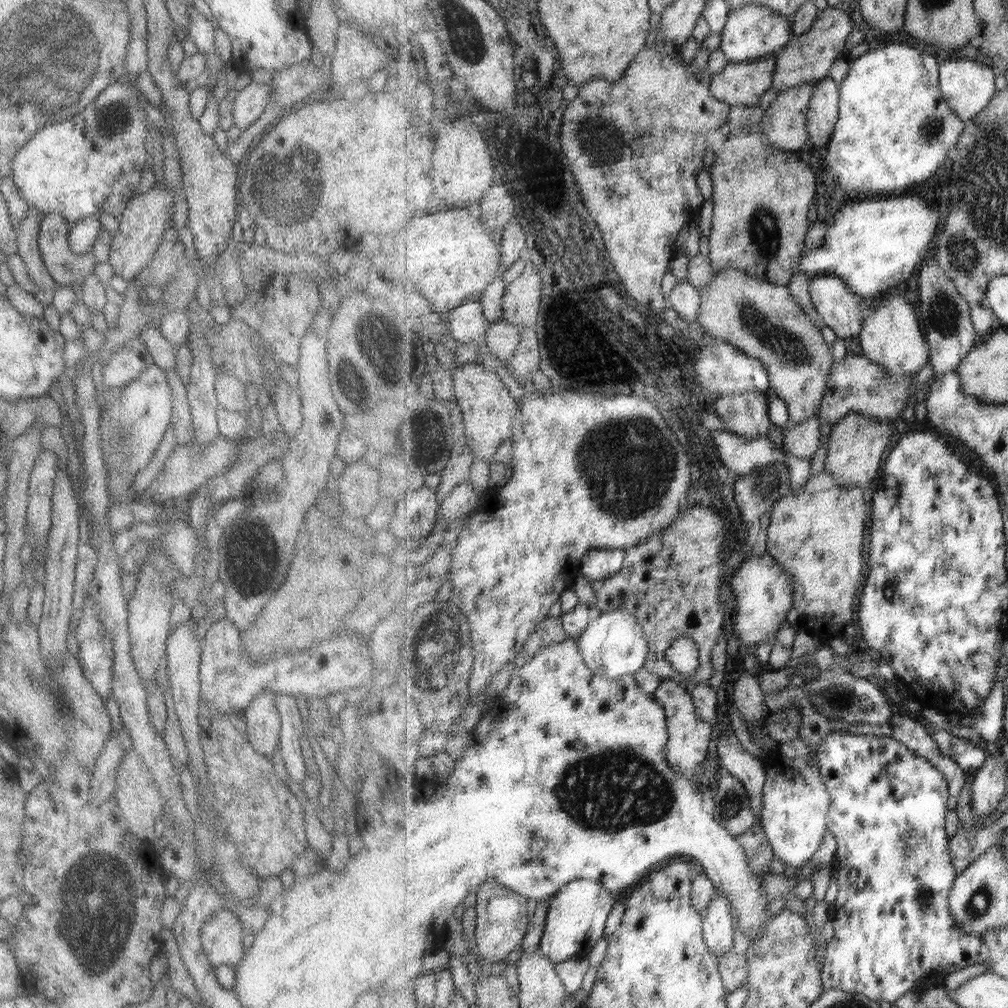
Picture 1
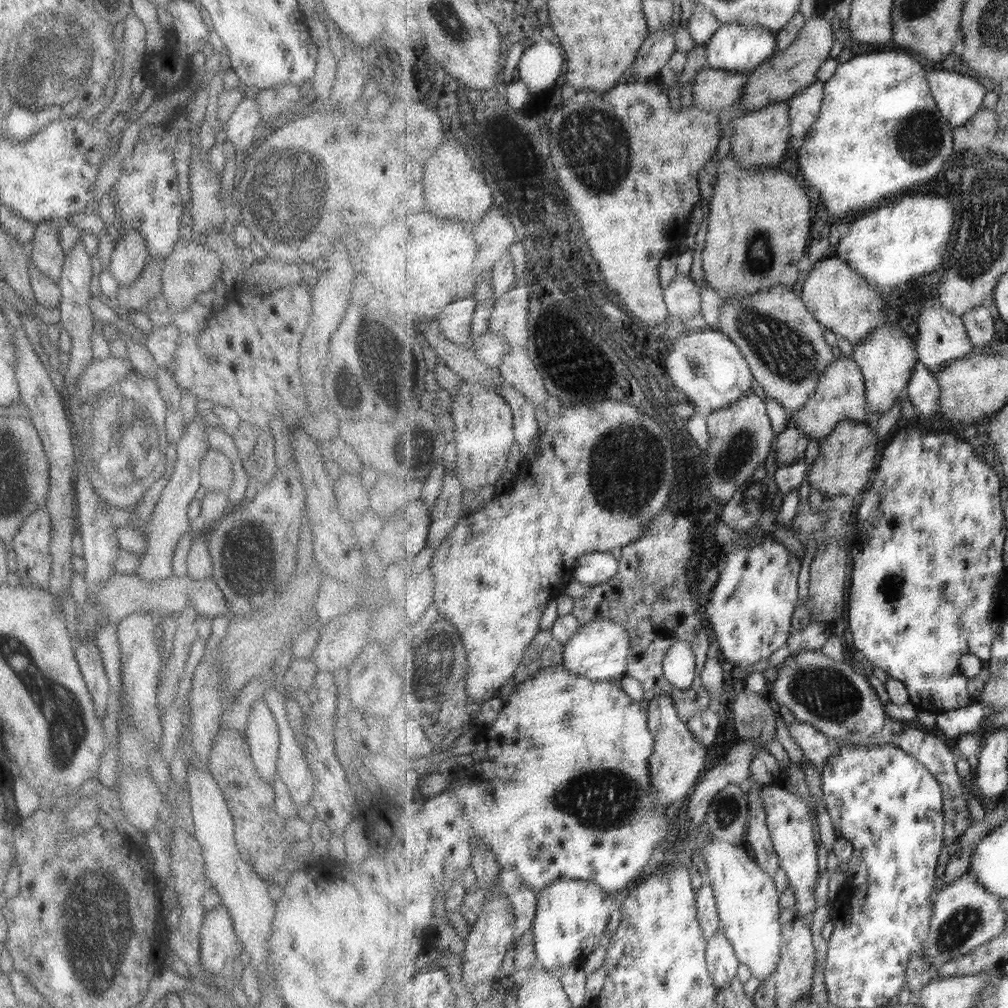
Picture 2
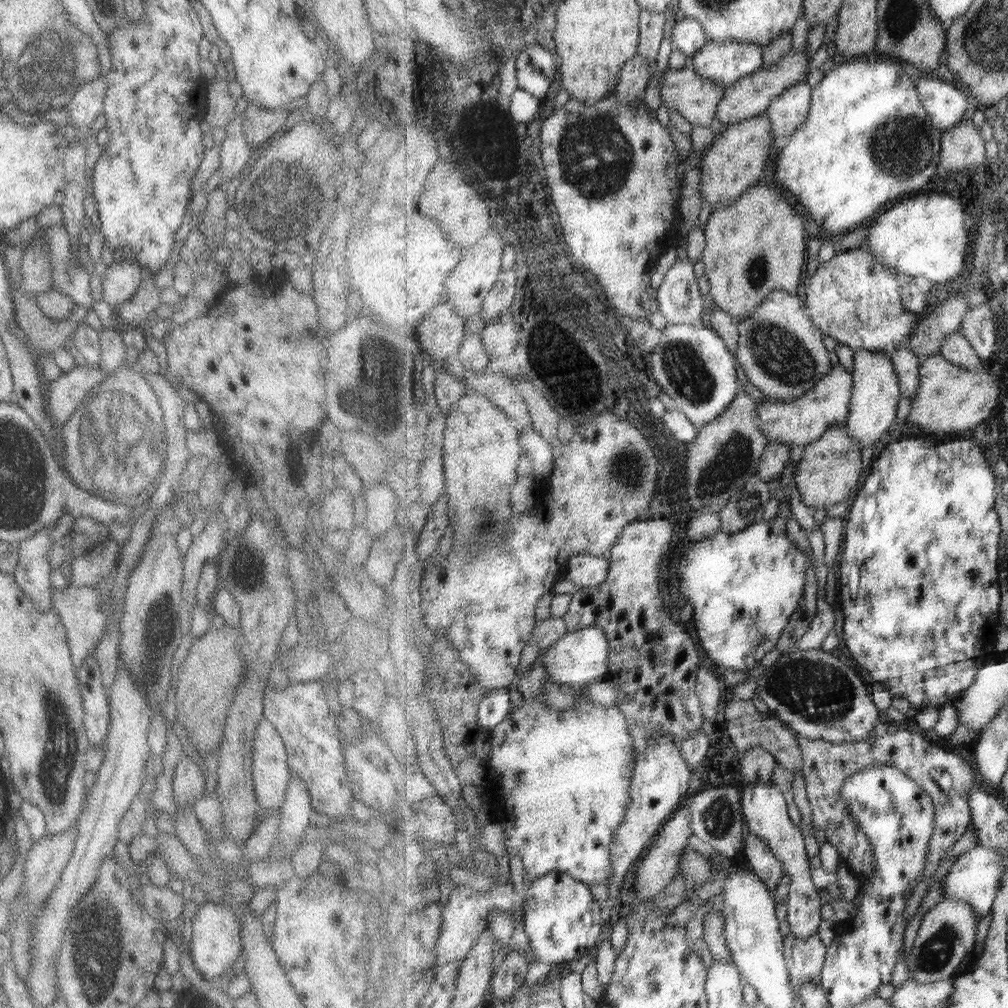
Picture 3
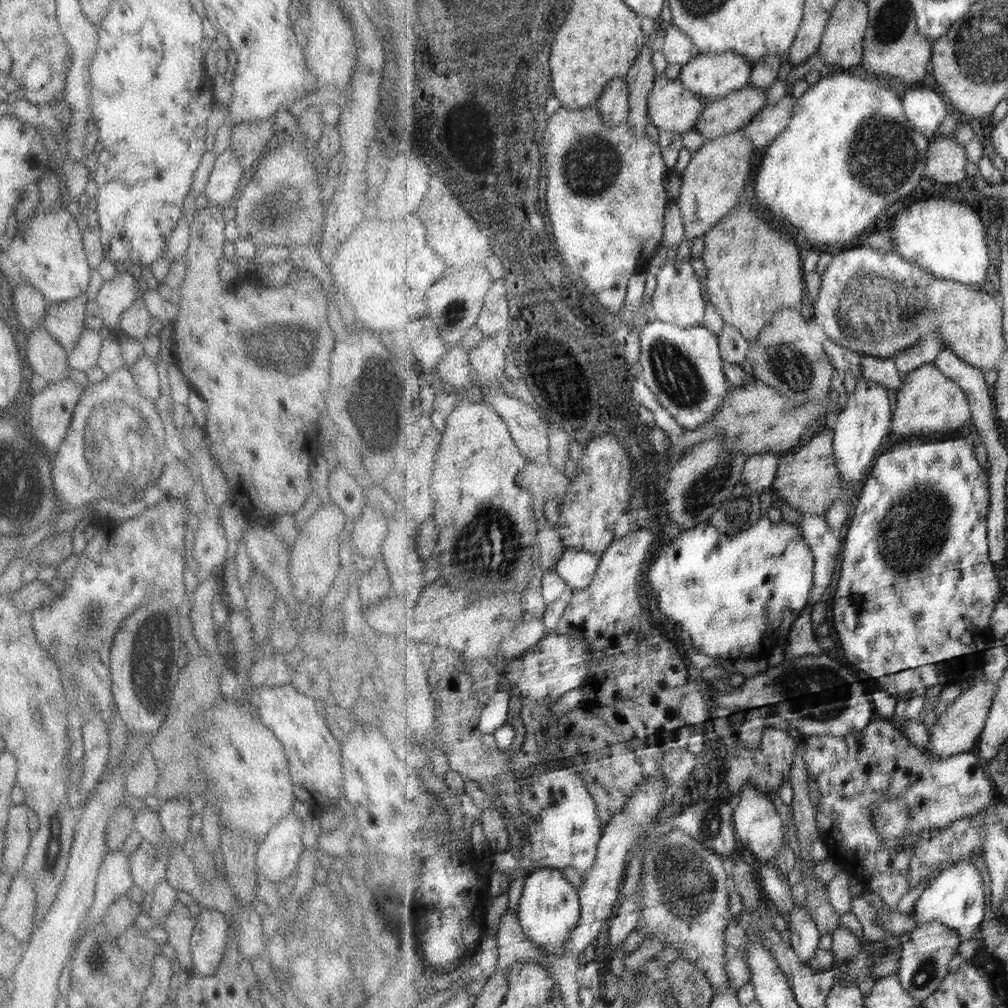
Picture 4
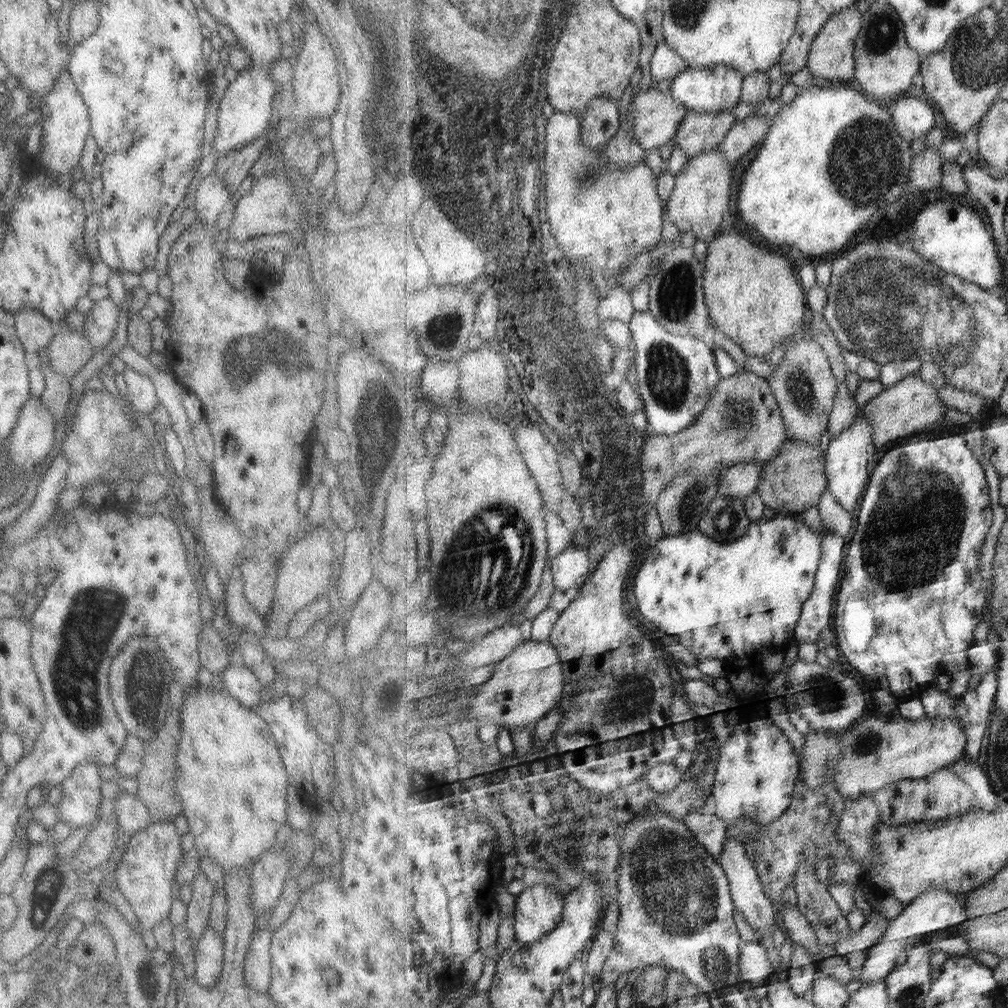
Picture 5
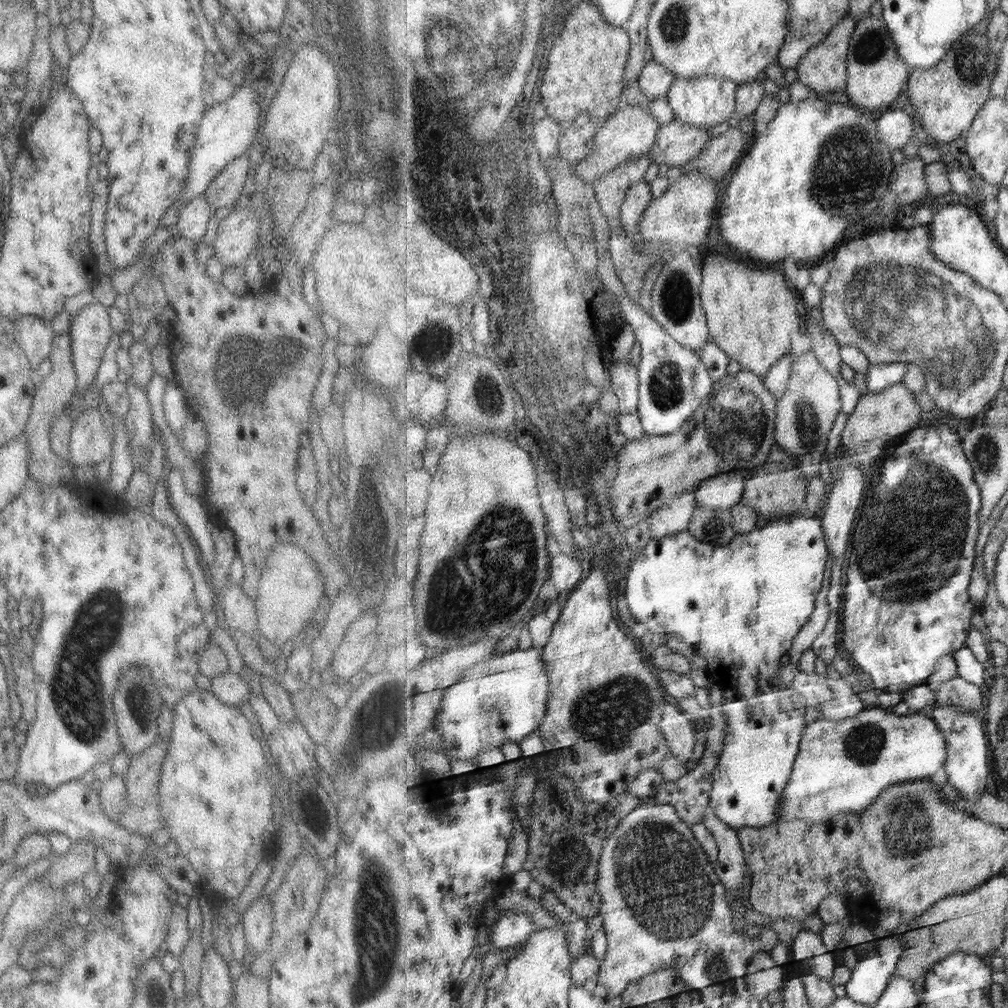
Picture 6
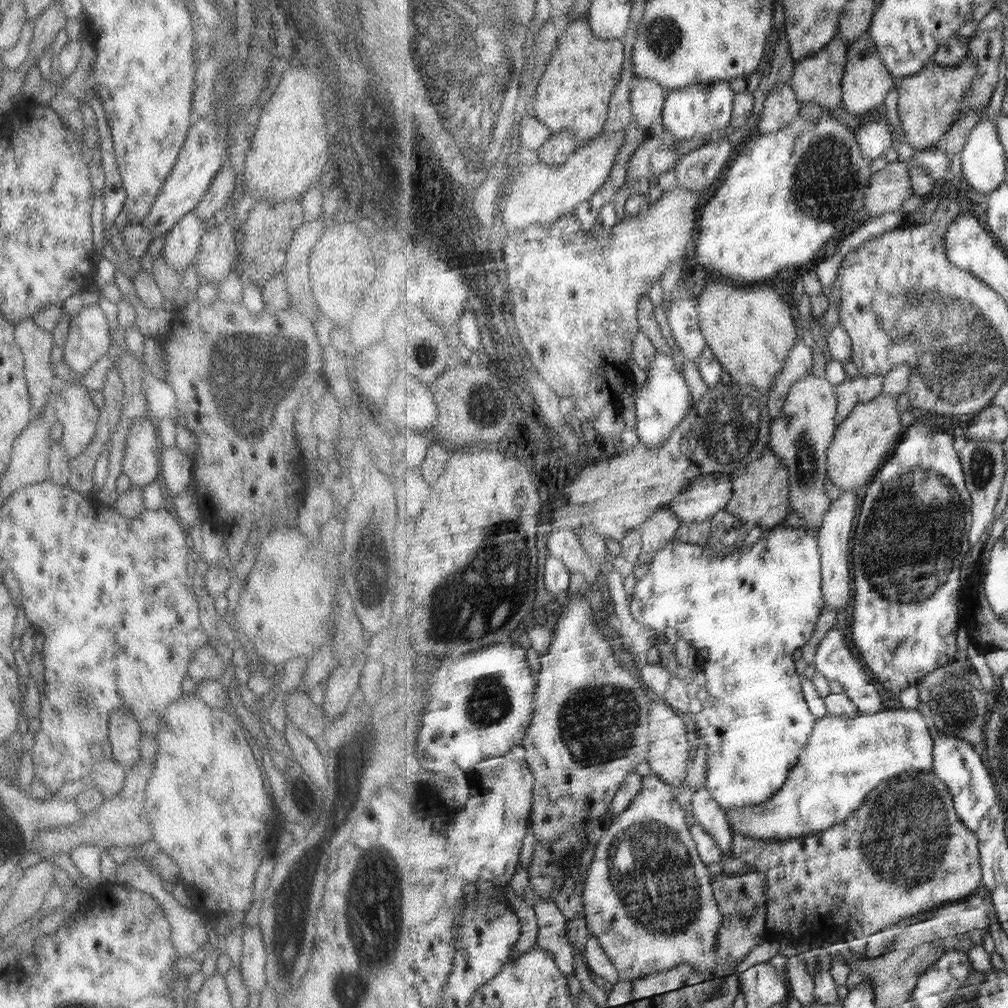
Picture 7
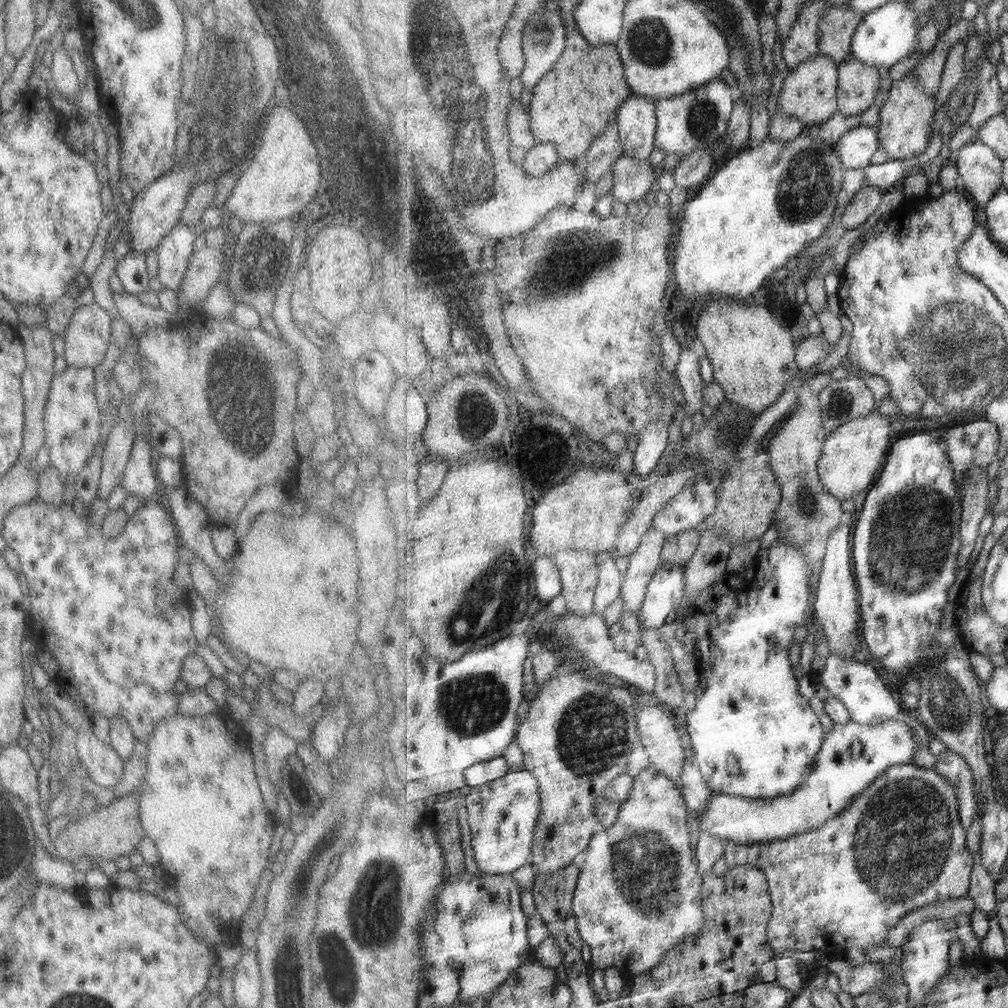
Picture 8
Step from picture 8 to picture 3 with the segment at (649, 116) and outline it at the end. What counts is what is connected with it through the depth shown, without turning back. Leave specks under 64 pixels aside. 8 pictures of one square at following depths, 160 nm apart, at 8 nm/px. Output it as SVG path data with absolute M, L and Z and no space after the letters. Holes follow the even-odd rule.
M676 17L676 24L672 27L671 43L686 57L692 58L710 41L698 20Z

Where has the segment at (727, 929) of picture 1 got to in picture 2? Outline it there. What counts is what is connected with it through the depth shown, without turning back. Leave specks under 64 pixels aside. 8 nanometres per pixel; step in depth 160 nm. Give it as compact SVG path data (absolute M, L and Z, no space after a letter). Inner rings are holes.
M721 928L711 941L707 942L706 959L710 967L711 976L714 978L715 986L723 992L724 988L730 988L734 978L737 978L740 960L737 958L735 949L729 938L725 937L725 930Z

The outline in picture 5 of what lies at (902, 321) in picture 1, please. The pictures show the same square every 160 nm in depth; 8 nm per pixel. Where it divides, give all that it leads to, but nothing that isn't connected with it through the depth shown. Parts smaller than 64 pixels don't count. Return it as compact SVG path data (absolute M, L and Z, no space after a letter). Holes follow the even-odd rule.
M864 407L858 410L858 417L851 428L832 438L826 451L826 472L828 489L835 495L837 502L844 506L851 514L855 512L861 496L866 492L869 480L869 462L871 462L871 448L874 446L870 420L864 416Z

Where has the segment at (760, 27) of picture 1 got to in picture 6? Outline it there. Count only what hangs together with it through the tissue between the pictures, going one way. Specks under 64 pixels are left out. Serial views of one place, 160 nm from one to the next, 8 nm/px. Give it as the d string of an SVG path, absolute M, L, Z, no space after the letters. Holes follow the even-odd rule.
M705 76L703 78L678 78L669 89L667 100L677 121L701 129L711 130L723 122L733 123L737 113L739 84L723 76Z

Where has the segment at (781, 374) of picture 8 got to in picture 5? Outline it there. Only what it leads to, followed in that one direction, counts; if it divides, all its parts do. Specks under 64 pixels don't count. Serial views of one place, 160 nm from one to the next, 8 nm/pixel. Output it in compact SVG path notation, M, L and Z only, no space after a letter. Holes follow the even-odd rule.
M726 226L709 243L702 263L705 266L704 295L711 322L733 343L739 345L745 354L764 359L775 348L780 348L788 339L795 337L795 326L803 325L808 302L805 302L807 296L803 292L804 286L800 278L795 276L795 268L789 259L785 255L771 253L768 249L761 250L761 247L765 246L755 244L755 240L748 240L737 229Z

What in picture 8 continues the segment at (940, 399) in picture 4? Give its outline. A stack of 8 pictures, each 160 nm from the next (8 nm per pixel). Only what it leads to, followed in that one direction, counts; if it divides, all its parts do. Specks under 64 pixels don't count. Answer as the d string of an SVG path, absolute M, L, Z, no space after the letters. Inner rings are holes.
M873 411L867 416L856 418L828 434L819 462L819 477L824 487L839 500L867 492L874 486L887 462L891 445L891 420L893 417Z

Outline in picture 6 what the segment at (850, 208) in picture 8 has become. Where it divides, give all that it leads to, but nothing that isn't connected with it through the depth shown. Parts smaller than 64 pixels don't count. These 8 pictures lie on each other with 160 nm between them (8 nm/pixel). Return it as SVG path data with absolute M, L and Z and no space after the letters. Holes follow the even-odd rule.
M920 157L903 160L892 172L890 190L896 194L899 204L916 205L925 194L929 194L926 181L926 164Z

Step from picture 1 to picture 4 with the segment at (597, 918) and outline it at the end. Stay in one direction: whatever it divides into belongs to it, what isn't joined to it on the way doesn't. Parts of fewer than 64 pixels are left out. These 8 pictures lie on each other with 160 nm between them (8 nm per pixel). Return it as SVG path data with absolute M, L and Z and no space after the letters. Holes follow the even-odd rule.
M555 868L530 871L524 882L517 915L528 940L549 955L563 948L577 928L582 916L579 891Z

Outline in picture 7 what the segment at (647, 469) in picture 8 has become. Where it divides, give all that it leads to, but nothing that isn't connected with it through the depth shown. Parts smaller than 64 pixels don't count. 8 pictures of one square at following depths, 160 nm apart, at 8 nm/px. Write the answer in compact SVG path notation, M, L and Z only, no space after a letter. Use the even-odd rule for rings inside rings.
M656 349L653 362L649 367L647 381L637 388L636 415L640 442L648 448L658 448L672 437L679 423L688 416L696 401L692 400L689 386L677 368L671 353Z

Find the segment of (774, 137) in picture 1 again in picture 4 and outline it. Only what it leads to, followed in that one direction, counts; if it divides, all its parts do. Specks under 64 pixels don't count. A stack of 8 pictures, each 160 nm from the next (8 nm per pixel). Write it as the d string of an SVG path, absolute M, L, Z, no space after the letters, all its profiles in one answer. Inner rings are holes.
M744 131L705 140L681 173L680 196L676 203L680 206L685 223L686 240L691 241L708 234L734 209L741 194L745 192L753 172L751 158L755 154L755 147L752 138L746 136Z

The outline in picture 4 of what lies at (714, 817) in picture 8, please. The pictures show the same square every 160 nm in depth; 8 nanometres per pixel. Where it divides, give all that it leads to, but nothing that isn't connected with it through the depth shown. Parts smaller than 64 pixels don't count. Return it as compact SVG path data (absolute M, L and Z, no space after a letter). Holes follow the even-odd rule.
M983 673L981 681L959 695L957 699L948 705L947 709L940 715L934 725L930 728L929 744L923 748L934 758L947 758L956 754L969 752L980 738L984 729L988 714L997 688L988 680L988 676Z

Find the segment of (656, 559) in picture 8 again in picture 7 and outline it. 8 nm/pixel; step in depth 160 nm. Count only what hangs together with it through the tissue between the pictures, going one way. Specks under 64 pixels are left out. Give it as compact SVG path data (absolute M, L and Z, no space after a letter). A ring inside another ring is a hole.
M669 506L655 511L640 527L642 543L639 559L651 562L660 550L676 538L677 529L681 525Z

